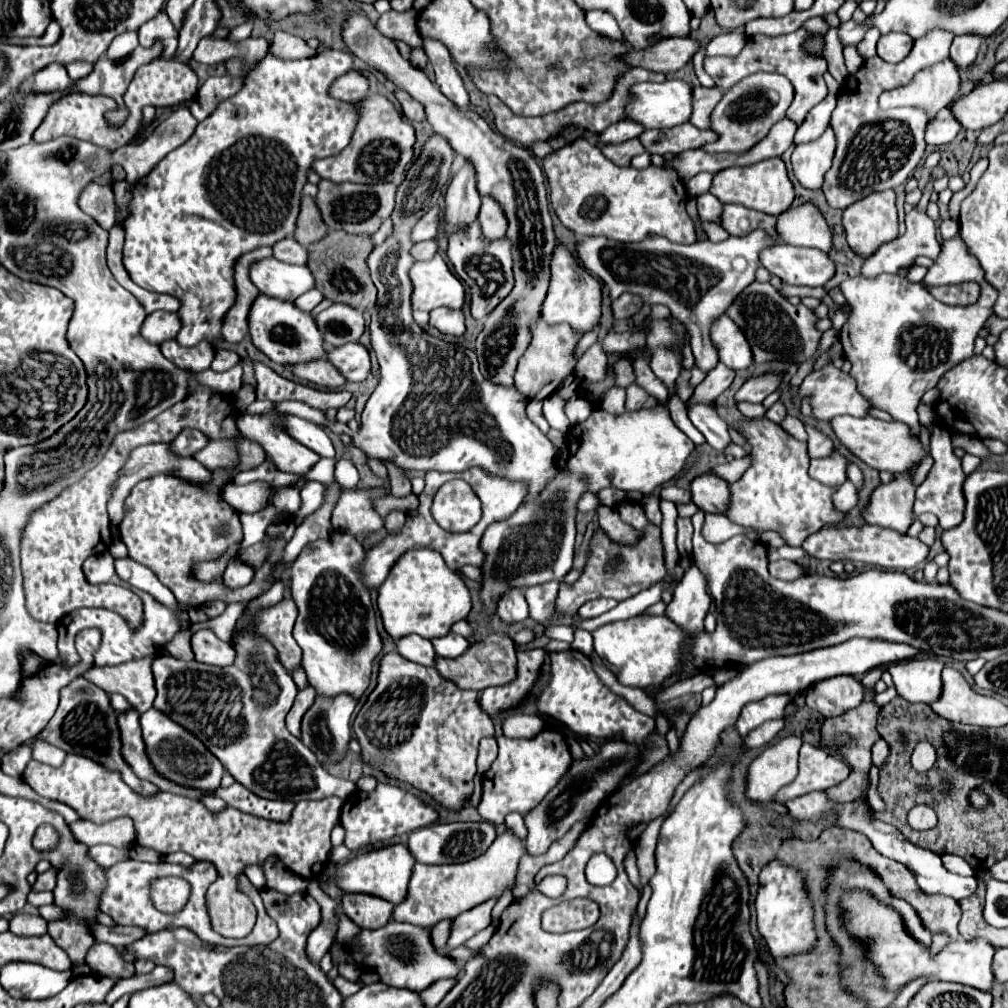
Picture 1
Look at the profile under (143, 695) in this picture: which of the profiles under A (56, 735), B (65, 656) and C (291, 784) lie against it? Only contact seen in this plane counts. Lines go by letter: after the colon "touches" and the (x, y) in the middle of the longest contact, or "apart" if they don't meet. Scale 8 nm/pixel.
A: touches (95, 684)
B: touches (125, 661)
C: touches (154, 679)

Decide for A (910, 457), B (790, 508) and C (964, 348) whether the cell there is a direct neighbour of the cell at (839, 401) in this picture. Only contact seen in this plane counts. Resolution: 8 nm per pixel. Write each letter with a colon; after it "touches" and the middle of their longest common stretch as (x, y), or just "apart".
A: touches (849, 415)
B: apart
C: touches (859, 391)

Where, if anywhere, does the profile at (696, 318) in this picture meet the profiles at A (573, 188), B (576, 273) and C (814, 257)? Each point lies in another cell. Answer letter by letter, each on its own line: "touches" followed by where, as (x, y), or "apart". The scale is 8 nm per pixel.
A: touches (640, 240)
B: touches (588, 271)
C: touches (762, 250)

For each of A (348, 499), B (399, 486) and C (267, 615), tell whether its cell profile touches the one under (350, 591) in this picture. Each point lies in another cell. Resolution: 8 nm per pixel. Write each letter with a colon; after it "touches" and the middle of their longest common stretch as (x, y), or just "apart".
A: touches (348, 534)
B: apart
C: touches (293, 627)

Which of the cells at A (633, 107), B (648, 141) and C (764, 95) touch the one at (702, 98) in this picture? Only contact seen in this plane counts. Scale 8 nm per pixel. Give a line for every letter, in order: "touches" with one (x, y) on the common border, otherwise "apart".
A: touches (691, 104)
B: touches (697, 127)
C: touches (714, 108)

